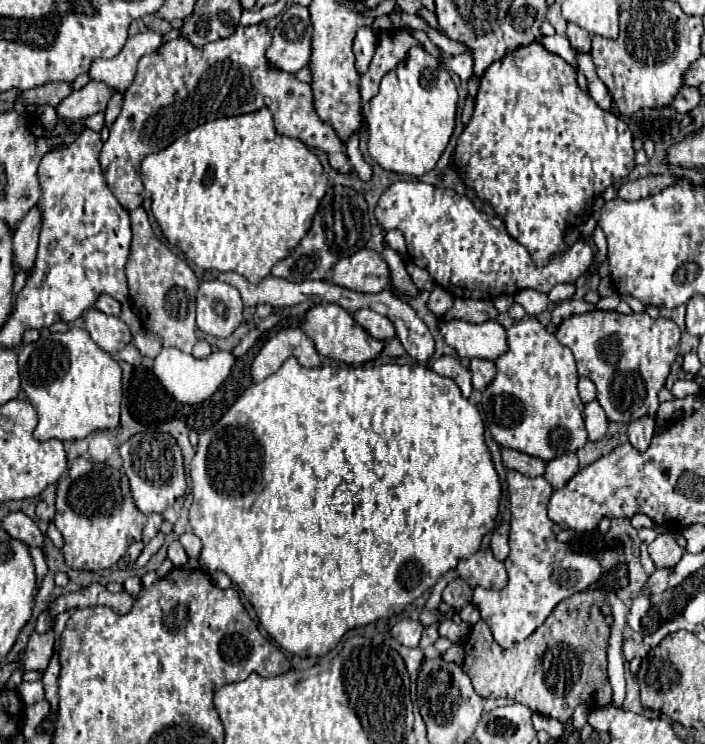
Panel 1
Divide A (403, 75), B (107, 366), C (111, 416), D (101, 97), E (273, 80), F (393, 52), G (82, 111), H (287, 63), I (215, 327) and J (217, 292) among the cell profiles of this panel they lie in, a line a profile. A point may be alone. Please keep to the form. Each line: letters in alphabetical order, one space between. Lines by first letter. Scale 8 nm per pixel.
A
B C
D G
E
F
H
I J

